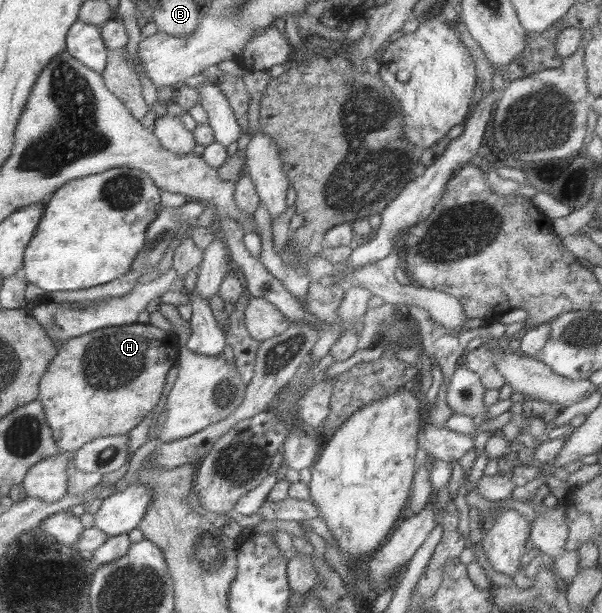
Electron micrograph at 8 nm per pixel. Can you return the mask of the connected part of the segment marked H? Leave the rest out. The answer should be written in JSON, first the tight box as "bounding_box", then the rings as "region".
{"bounding_box":[39,323,181,453],"region":[[[141,323],[97,329],[97,331],[93,331],[87,335],[67,340],[67,343],[59,348],[57,357],[51,362],[49,369],[40,381],[39,398],[41,403],[44,404],[46,414],[48,415],[49,427],[52,427],[57,445],[63,452],[71,453],[80,450],[86,443],[94,439],[107,435],[127,435],[130,431],[133,431],[135,427],[144,421],[147,414],[151,414],[156,409],[157,404],[162,400],[165,386],[168,385],[168,373],[178,362],[180,349],[181,346],[179,346],[177,333],[168,333],[167,331],[163,331],[163,329],[159,329],[159,327],[155,327],[155,325]]]}

